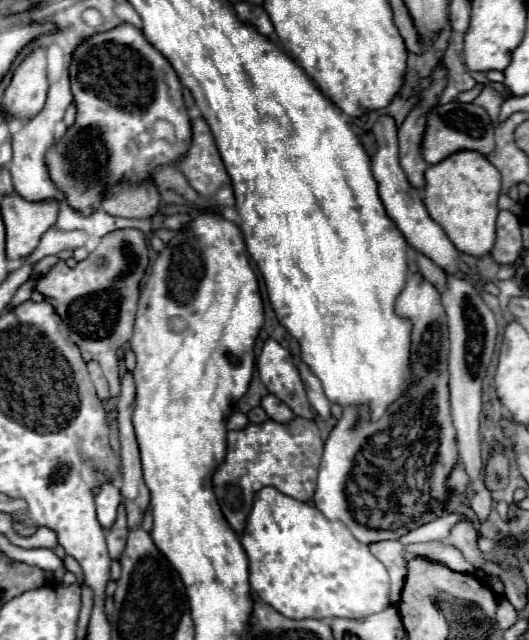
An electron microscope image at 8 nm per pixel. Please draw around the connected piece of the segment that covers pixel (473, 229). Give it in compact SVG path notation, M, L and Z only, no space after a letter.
M462 150L448 156L444 162L428 166L424 186L424 204L434 222L442 226L452 244L474 258L484 258L492 252L496 242L496 216L500 174L486 160L486 156Z

